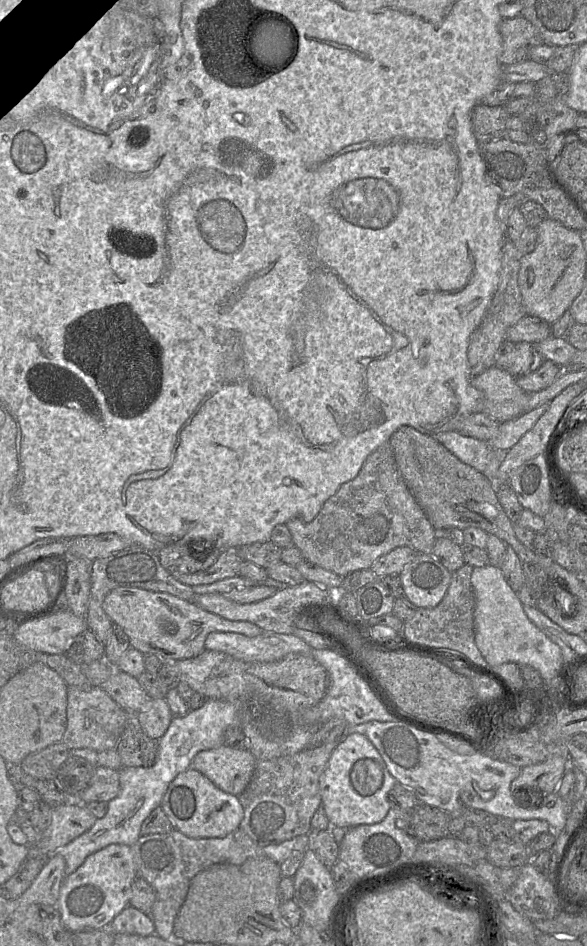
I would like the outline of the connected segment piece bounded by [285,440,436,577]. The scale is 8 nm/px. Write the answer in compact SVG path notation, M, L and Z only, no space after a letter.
M390 440L365 459L358 475L342 484L312 521L304 522L294 518L285 524L292 535L293 544L301 551L303 558L341 577L370 568L377 558L396 547L407 546L417 553L431 554L436 540L434 527L401 477Z

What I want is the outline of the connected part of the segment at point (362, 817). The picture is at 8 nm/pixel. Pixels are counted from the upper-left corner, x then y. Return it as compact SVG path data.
M348 735L333 750L319 780L321 806L331 827L349 829L381 822L391 808L387 795L396 782L378 750L365 735Z

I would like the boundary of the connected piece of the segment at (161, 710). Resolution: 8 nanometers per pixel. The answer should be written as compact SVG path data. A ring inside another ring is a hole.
M166 698L153 699L144 710L136 715L144 732L157 740L165 735L174 717Z

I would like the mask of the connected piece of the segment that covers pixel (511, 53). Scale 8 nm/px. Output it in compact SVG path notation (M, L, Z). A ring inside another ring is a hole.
M521 15L502 19L499 30L503 39L499 60L503 66L528 59L530 49L543 43L538 29Z

